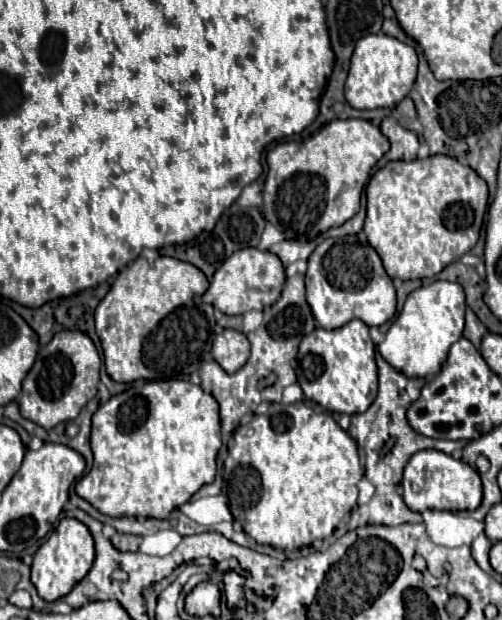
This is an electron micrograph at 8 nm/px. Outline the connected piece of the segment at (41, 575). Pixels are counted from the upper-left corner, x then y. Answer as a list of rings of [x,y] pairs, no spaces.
[[[64,517],[52,531],[48,541],[36,551],[32,561],[32,583],[44,601],[56,601],[72,591],[72,587],[84,579],[94,563],[94,539],[88,527],[78,519]]]

